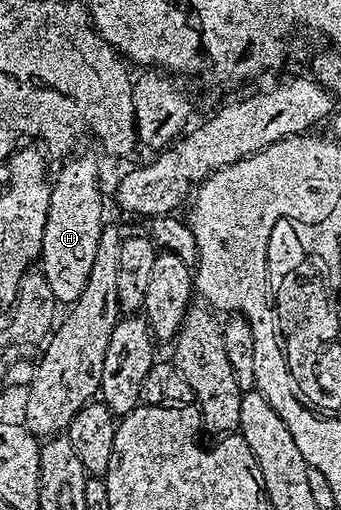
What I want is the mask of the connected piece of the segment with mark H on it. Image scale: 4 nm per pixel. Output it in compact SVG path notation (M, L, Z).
M80 155L71 159L57 175L55 172L51 184L50 209L39 258L46 281L50 281L50 290L60 305L75 303L82 289L86 289L86 277L90 277L90 269L94 266L98 237L106 226L104 199L100 196L100 167L95 157Z

